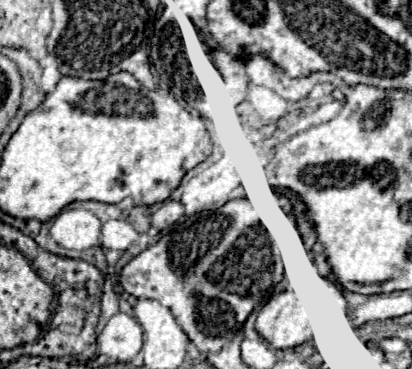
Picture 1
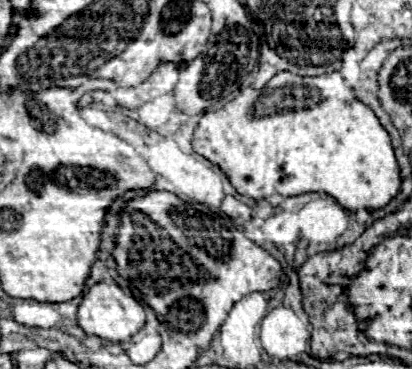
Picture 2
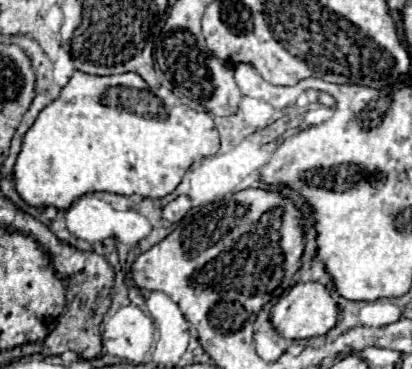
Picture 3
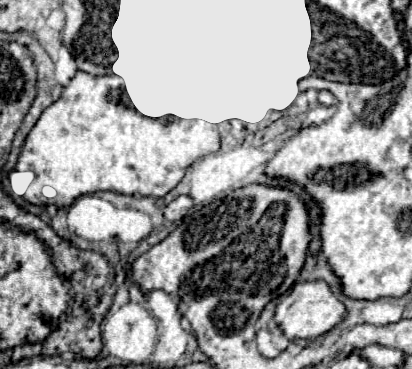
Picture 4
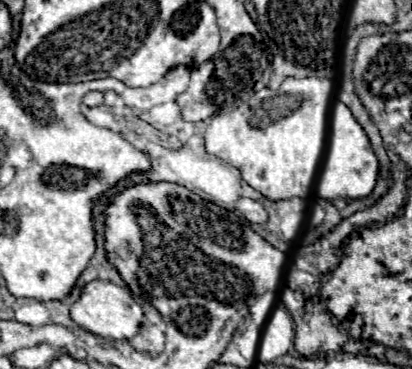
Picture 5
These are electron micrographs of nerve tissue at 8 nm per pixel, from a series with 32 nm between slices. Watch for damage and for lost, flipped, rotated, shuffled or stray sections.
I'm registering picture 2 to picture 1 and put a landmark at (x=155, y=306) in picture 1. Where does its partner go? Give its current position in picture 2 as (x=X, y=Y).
(x=247, y=301)

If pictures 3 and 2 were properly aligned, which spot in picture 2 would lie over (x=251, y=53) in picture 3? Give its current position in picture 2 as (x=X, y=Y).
(x=160, y=53)

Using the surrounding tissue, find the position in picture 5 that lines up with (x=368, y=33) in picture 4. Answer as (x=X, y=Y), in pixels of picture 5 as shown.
(x=50, y=34)

